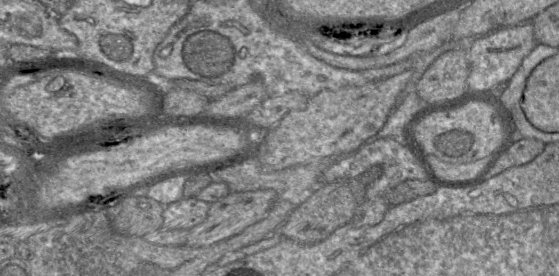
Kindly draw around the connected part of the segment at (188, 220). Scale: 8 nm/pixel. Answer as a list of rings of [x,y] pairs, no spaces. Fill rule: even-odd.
[[[194,197],[182,198],[164,206],[163,226],[161,229],[190,230],[205,221],[209,208],[209,203]]]

